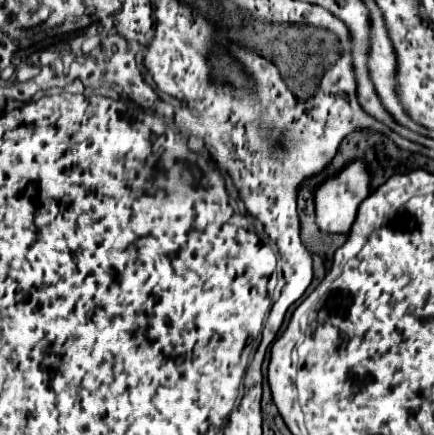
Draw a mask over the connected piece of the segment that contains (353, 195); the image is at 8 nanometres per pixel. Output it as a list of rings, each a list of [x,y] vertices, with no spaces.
[[[356,159],[344,165],[344,169],[324,181],[316,187],[314,199],[316,199],[316,225],[324,233],[348,233],[358,211],[358,199],[366,199],[370,195],[370,173],[366,169],[366,161]]]

